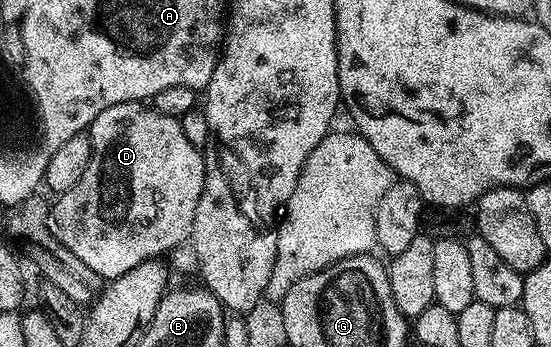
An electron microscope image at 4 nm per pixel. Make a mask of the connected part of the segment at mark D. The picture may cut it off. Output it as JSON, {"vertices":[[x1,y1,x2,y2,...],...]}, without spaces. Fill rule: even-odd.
{"vertices":[[123,102,106,108,93,120,90,133,92,136,90,164,86,164,86,172,82,172,82,180,78,180,78,184,74,184,74,188,70,188,70,192,59,195,51,203,48,226,57,240,65,245,78,260,82,260,87,268,96,272,104,280,111,280,130,272,130,268,138,268,138,264,159,259,164,256,160,254,174,249,179,242,187,243,189,241,194,224,194,212,198,208,198,200,202,196,202,188,204,187,204,156,201,147,190,144,190,140,186,140,178,118,162,116,162,112,158,112,144,102]]}

